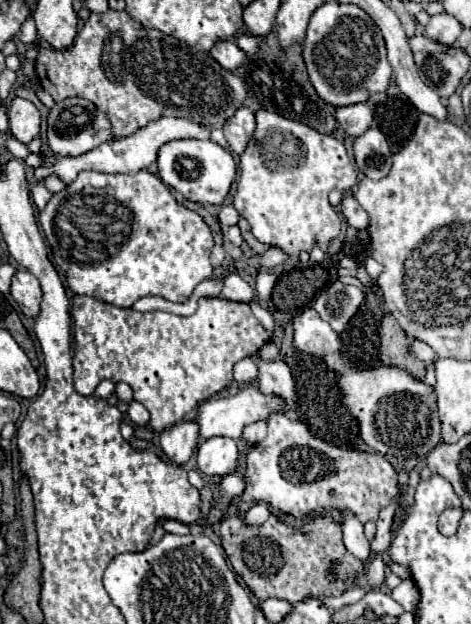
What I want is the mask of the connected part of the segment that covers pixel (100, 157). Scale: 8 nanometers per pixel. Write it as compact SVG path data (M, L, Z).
M163 116L163 118L157 118L157 120L149 122L147 126L139 128L131 136L117 138L117 140L111 140L111 142L103 142L97 148L93 148L93 150L89 150L89 152L85 152L81 156L57 156L53 164L35 168L35 178L41 182L47 176L57 176L65 184L71 184L81 170L95 170L95 172L105 172L105 174L135 174L139 170L145 170L151 162L157 160L157 152L159 152L159 148L165 142L179 140L179 138L199 138L199 140L205 140L205 138L211 136L211 130L213 130L211 126L199 124L193 118Z

